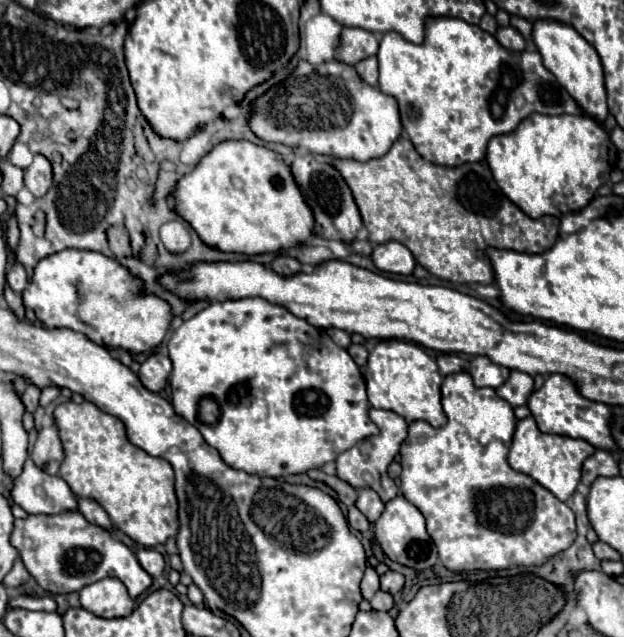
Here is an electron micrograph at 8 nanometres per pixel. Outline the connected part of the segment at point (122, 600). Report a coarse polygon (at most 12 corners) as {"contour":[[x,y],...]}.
{"contour":[[117,578],[79,592],[81,606],[101,618],[123,618],[135,608]]}

